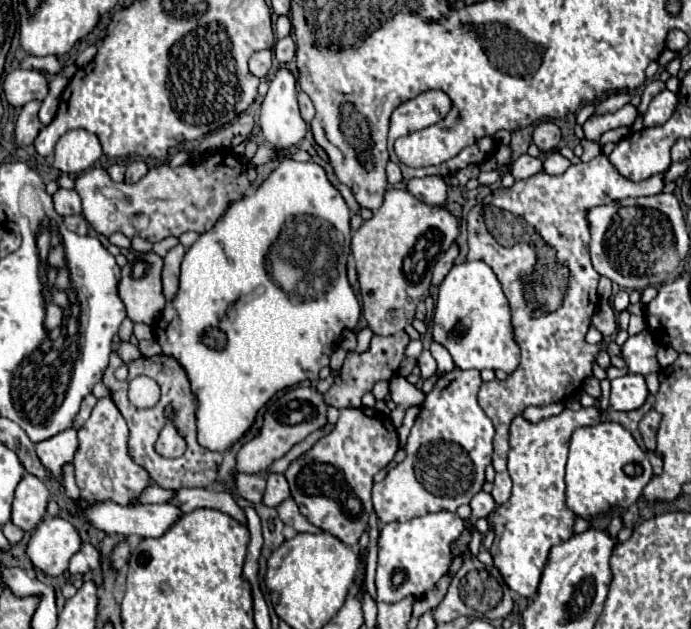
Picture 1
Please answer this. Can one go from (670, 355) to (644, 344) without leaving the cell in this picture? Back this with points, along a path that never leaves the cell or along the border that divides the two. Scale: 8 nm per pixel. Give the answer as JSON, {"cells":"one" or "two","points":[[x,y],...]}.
{"cells":"two","points":[[658,345],[656,357],[658,358],[658,363],[660,363],[661,368]]}

